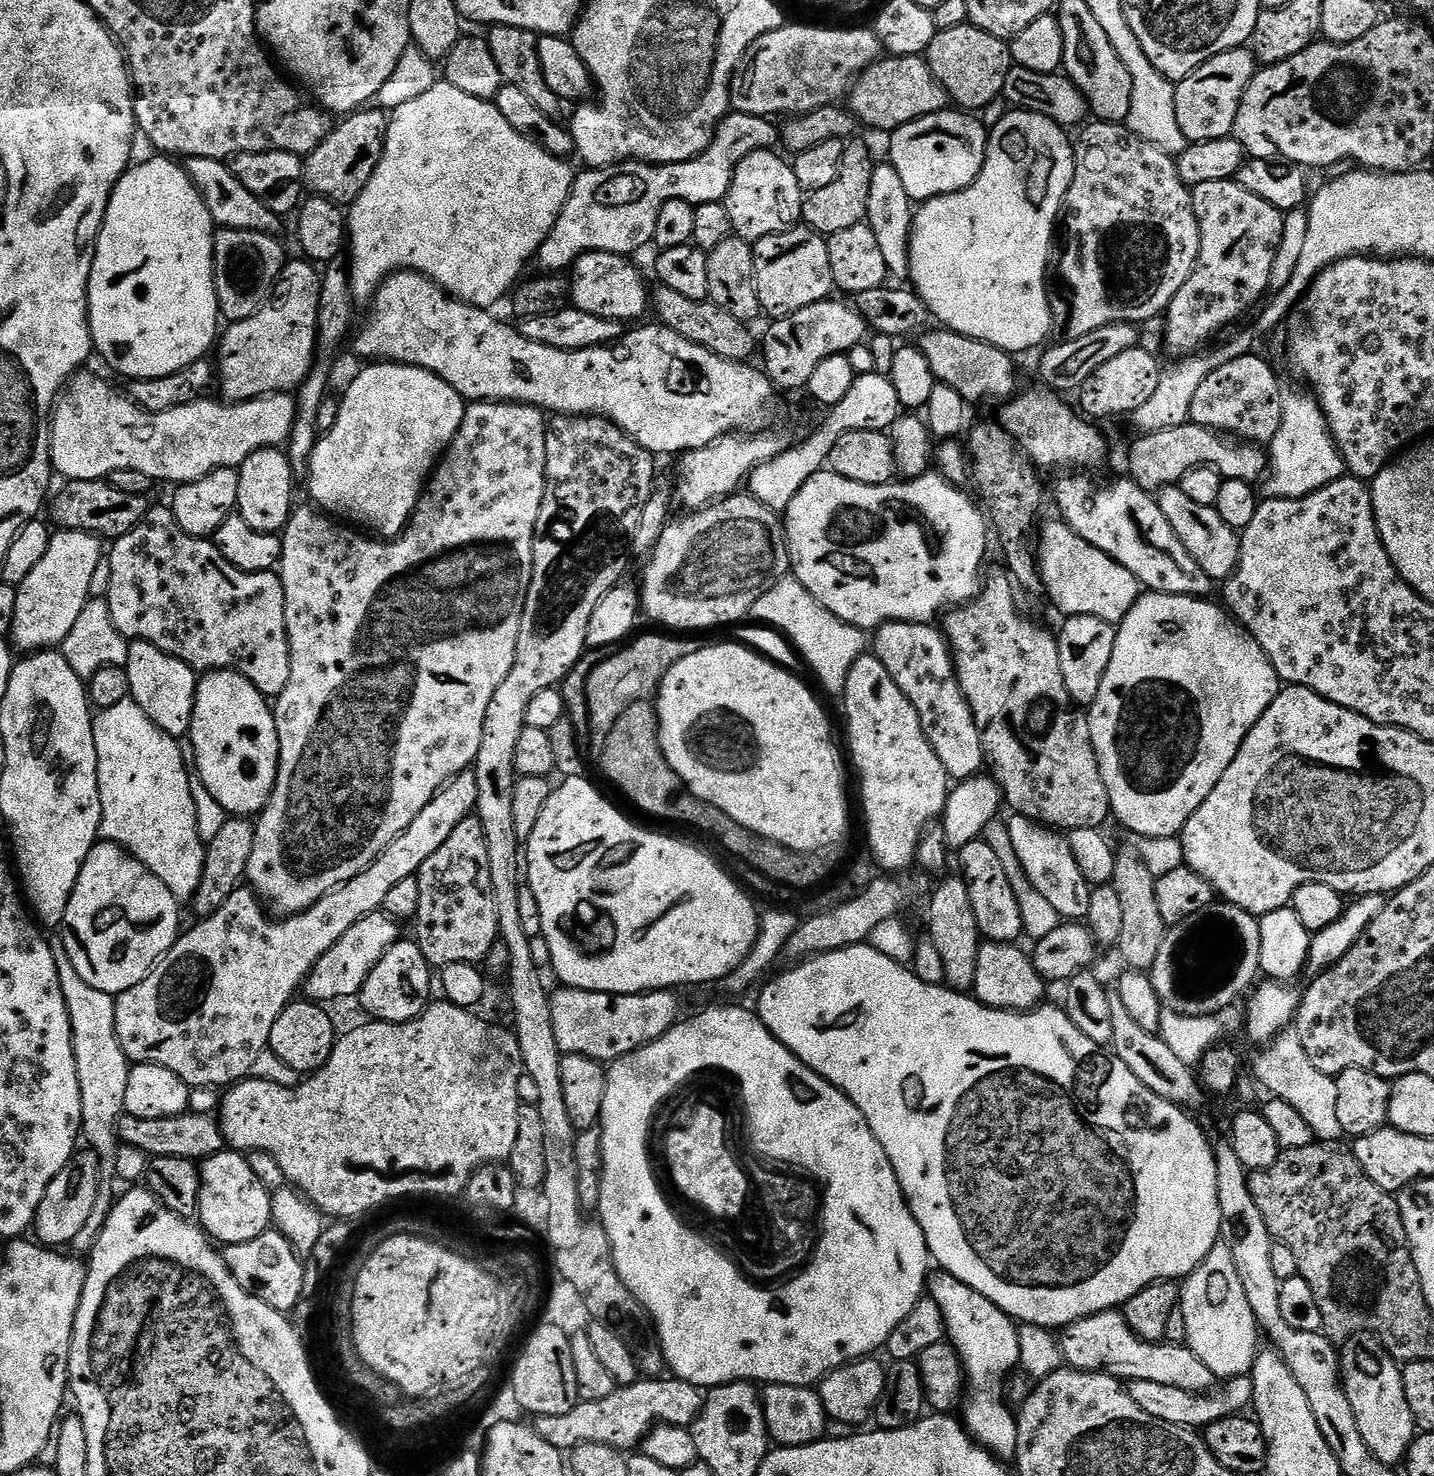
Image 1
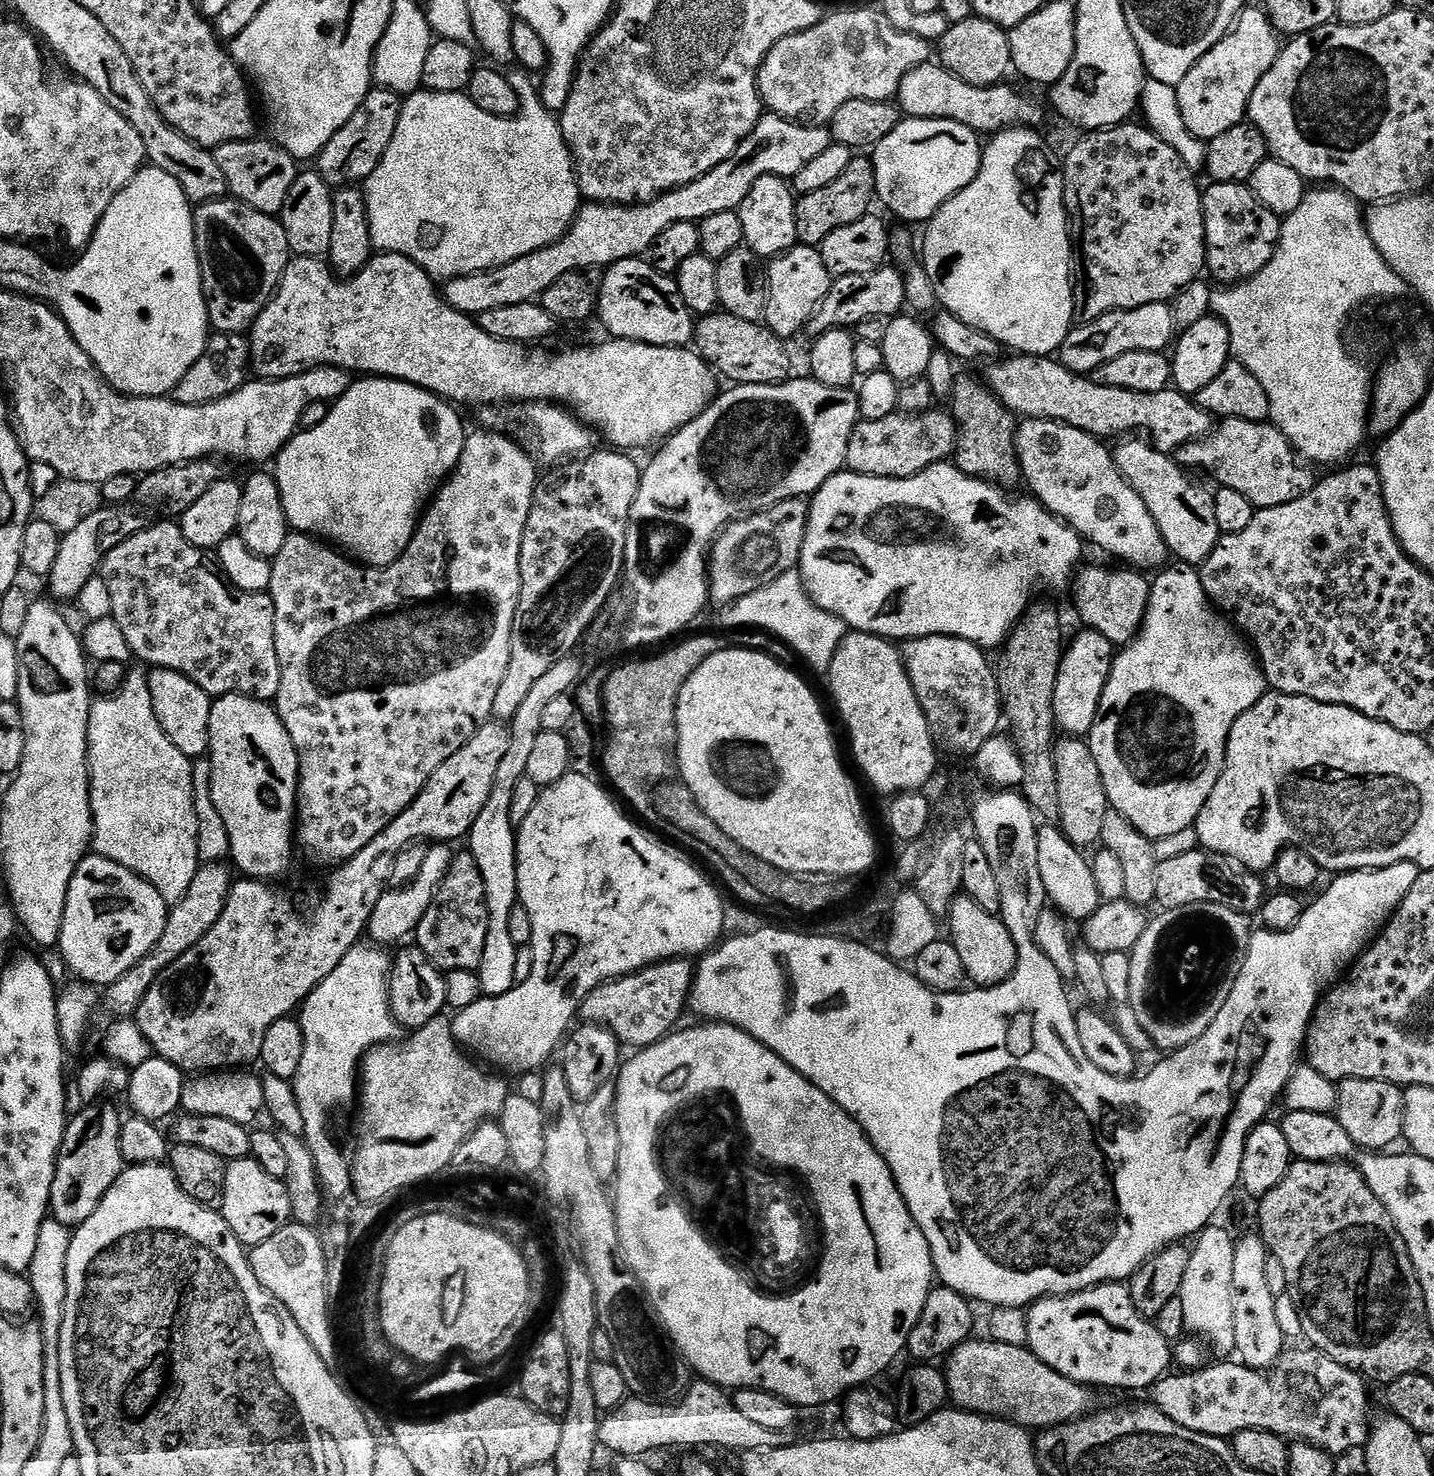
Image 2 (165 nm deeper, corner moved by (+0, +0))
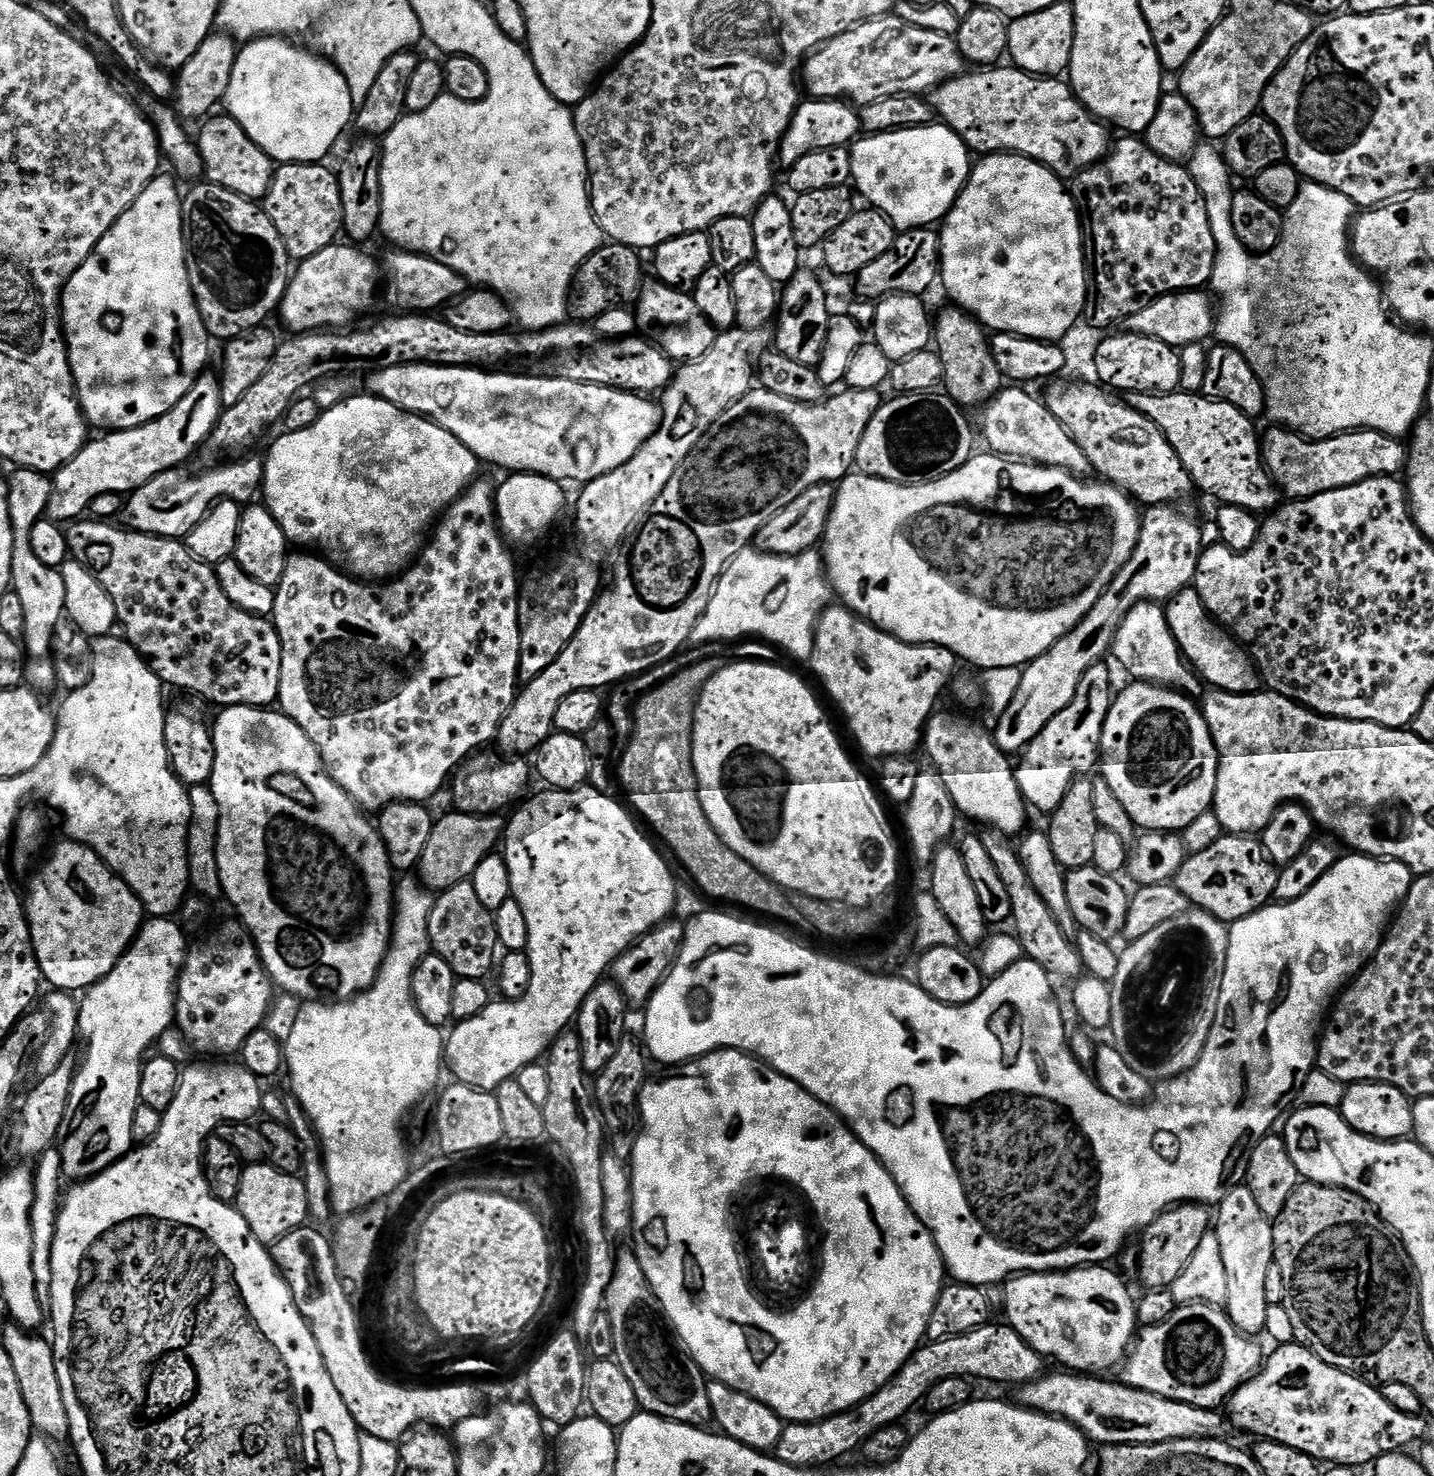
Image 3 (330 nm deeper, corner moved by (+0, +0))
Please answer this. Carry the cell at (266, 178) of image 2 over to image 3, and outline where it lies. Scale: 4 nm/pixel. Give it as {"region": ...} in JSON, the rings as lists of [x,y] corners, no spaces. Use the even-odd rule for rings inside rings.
{"region":[[[227,114],[213,115],[211,118],[205,119],[199,128],[198,143],[207,183],[222,186],[234,194],[245,196],[247,200],[263,201],[264,195],[268,193],[272,185],[274,171],[272,157],[267,156],[248,137],[246,130],[242,130],[242,126],[238,126],[236,119]]]}

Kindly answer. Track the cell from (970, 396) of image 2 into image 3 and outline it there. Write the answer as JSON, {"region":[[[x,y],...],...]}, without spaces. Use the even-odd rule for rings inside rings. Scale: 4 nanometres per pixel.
{"region":[[[947,306],[934,320],[934,351],[942,358],[943,391],[965,410],[979,409],[994,399],[1006,381],[994,354],[989,333],[983,324],[959,306]]]}

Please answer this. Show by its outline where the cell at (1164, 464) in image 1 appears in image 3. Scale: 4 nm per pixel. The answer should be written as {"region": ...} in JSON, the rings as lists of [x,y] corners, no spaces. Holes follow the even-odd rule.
{"region":[[[1272,426],[1268,433],[1263,433],[1260,441],[1260,454],[1264,457],[1264,466],[1272,476],[1272,482],[1281,493],[1288,495],[1289,501],[1314,498],[1318,494],[1326,494],[1330,490],[1342,490],[1346,486],[1354,486],[1363,480],[1375,476],[1399,477],[1405,471],[1408,450],[1403,439],[1387,436],[1381,432],[1357,430],[1355,432],[1339,432],[1325,440],[1310,440],[1293,432],[1291,428]]]}

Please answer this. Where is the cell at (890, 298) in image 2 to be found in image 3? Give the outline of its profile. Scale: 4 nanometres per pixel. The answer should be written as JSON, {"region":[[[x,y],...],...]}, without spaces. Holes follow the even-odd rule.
{"region":[[[929,226],[926,228],[910,228],[904,231],[901,231],[899,235],[897,235],[896,241],[894,242],[894,246],[890,246],[890,250],[886,250],[886,254],[882,254],[882,258],[878,258],[874,262],[870,262],[870,266],[866,266],[861,270],[858,275],[854,278],[854,284],[856,284],[856,288],[861,297],[865,300],[874,300],[881,301],[886,296],[919,296],[923,297],[925,295],[924,291],[927,290],[928,287],[931,286],[932,283],[937,283],[938,273],[940,271],[940,233],[937,231],[935,227]]]}

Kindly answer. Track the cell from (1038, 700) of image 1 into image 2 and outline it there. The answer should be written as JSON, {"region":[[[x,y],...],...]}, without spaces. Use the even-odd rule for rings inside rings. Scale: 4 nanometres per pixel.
{"region":[[[1064,738],[1056,744],[1056,769],[1058,770],[1058,798],[1062,806],[1059,827],[1064,829],[1075,848],[1088,850],[1091,844],[1100,844],[1102,822],[1110,810],[1108,795],[1094,762],[1094,754],[1080,738]]]}

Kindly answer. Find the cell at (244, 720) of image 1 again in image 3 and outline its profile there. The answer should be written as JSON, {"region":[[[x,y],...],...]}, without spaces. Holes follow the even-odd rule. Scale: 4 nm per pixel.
{"region":[[[230,706],[220,708],[216,724],[211,725],[214,742],[214,774],[210,787],[214,799],[218,802],[220,825],[217,834],[218,874],[221,876],[223,899],[232,903],[237,912],[239,923],[248,930],[257,950],[260,961],[268,972],[273,985],[281,993],[297,996],[302,1002],[339,1002],[351,1000],[359,992],[364,992],[376,980],[382,962],[388,953],[388,945],[392,939],[392,913],[394,911],[394,869],[388,860],[388,851],[380,837],[380,829],[372,824],[367,815],[352,801],[330,778],[314,742],[306,738],[306,730],[295,724],[279,710],[268,708],[251,708],[250,706]]]}

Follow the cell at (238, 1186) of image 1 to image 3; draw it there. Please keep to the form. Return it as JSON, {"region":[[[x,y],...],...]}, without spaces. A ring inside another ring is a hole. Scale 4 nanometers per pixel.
{"region":[[[270,1162],[245,1167],[234,1207],[242,1214],[242,1218],[246,1218],[246,1226],[250,1226],[254,1238],[266,1246],[275,1244],[278,1238],[290,1234],[290,1230],[305,1227],[309,1219],[303,1179],[291,1172],[278,1170]]]}

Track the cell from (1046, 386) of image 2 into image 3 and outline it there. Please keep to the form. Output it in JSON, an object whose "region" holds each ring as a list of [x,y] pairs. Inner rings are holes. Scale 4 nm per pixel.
{"region":[[[1181,390],[1166,394],[1129,392],[1126,396],[1126,403],[1134,410],[1138,410],[1138,414],[1150,418],[1150,422],[1154,422],[1158,430],[1162,430],[1166,442],[1174,446],[1174,454],[1178,454],[1182,466],[1186,466],[1193,485],[1199,491],[1201,488],[1206,495],[1213,496],[1220,504],[1233,504],[1257,514],[1271,513],[1277,507],[1278,489],[1264,466],[1264,457],[1260,454],[1261,437],[1258,432],[1256,436],[1256,428],[1252,425],[1255,424],[1253,417],[1242,414],[1242,410],[1221,400],[1209,400],[1203,394]]]}

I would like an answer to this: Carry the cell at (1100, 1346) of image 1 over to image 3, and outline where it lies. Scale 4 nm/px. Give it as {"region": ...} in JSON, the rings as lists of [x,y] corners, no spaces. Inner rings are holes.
{"region":[[[1089,1266],[1087,1268],[1069,1268],[1067,1272],[1026,1272],[1016,1274],[1011,1277],[1003,1285],[1004,1289],[1004,1304],[1002,1307],[1003,1314],[1006,1317],[1006,1322],[1013,1330],[1018,1333],[1028,1345],[1035,1350],[1039,1356],[1047,1358],[1049,1361],[1057,1360],[1057,1365],[1063,1366],[1065,1369],[1071,1370],[1076,1374],[1104,1374],[1107,1368],[1112,1368],[1121,1363],[1127,1357],[1130,1351],[1130,1345],[1133,1343],[1134,1337],[1138,1332],[1136,1323],[1136,1300],[1130,1289],[1124,1285],[1124,1280],[1116,1272],[1111,1272],[1111,1267],[1108,1266]]]}

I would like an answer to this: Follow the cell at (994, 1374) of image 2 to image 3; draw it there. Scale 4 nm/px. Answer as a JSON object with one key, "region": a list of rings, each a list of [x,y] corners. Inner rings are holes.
{"region":[[[1056,1370],[1051,1374],[1039,1376],[1029,1384],[1019,1385],[1018,1403],[1022,1408],[1032,1412],[1041,1412],[1047,1416],[1059,1416],[1070,1422],[1088,1437],[1093,1445],[1106,1444],[1161,1444],[1171,1440],[1223,1440],[1230,1432],[1230,1424],[1219,1411],[1211,1408],[1199,1408],[1182,1402],[1174,1402],[1170,1398],[1162,1398],[1158,1394],[1150,1394],[1146,1390],[1132,1388],[1123,1382],[1111,1384],[1108,1378],[1097,1378],[1092,1374],[1073,1374],[1068,1370]]]}

